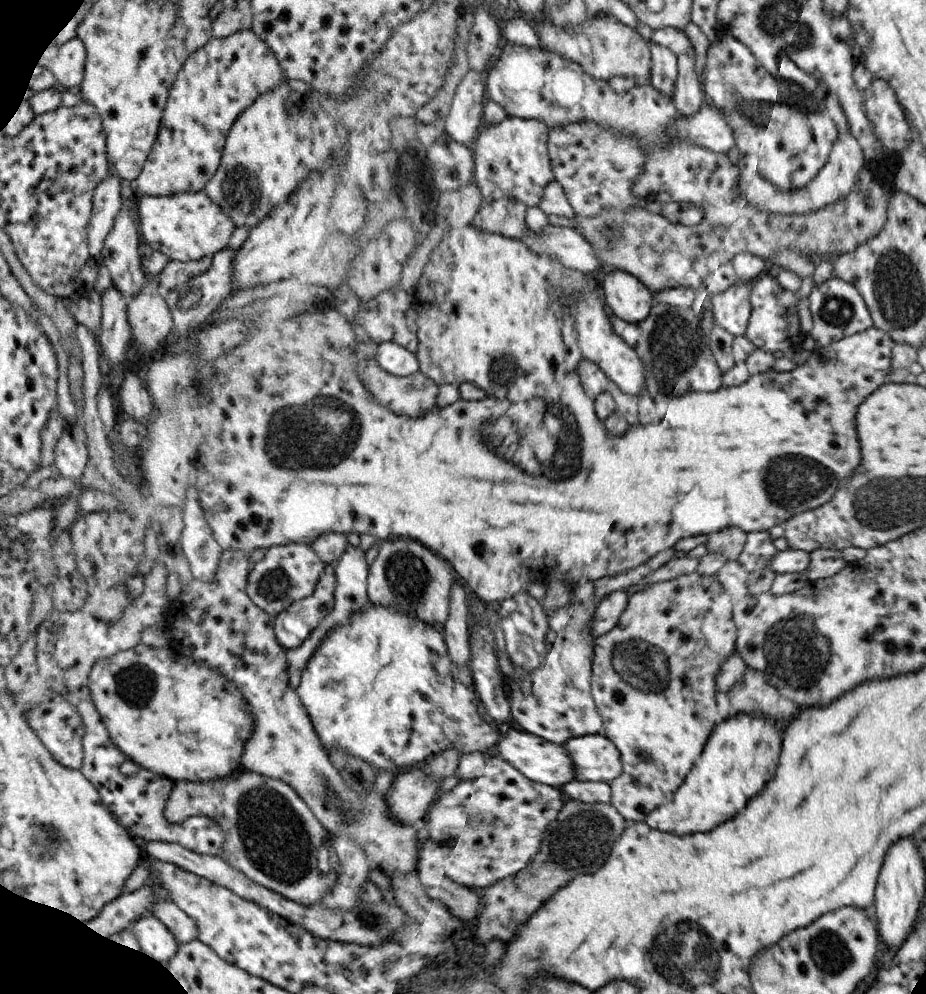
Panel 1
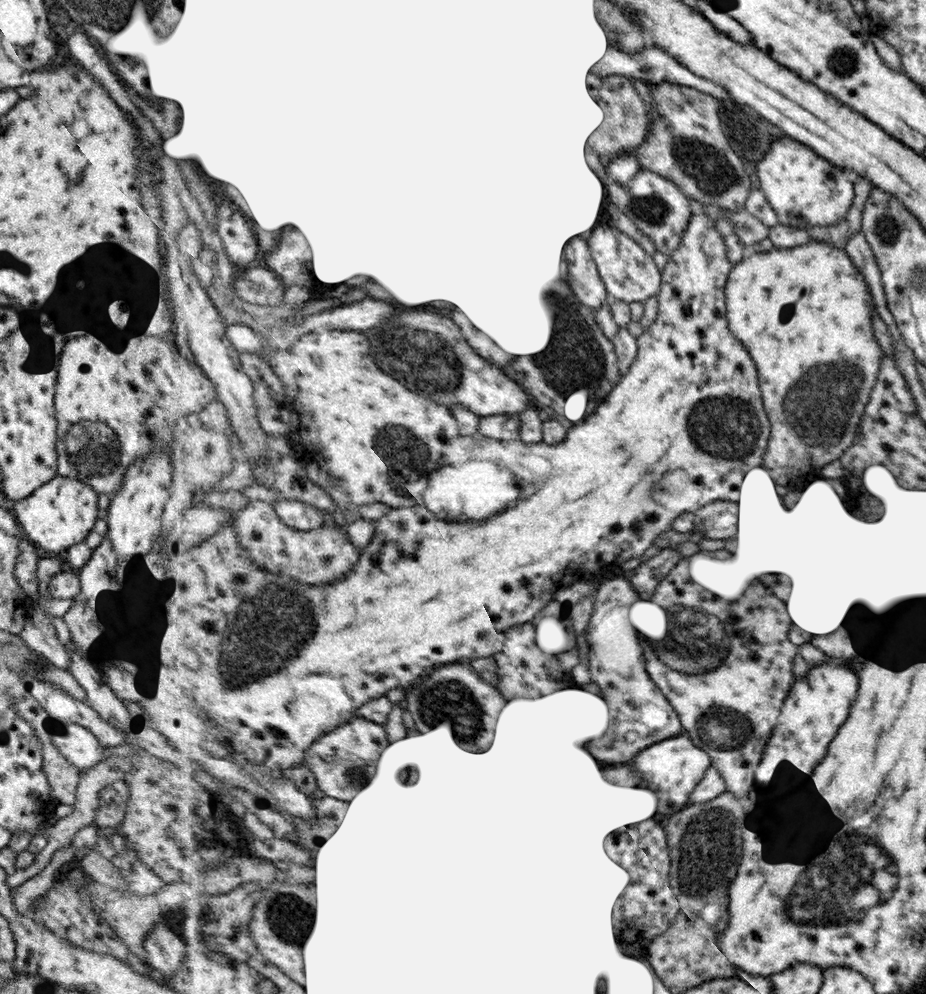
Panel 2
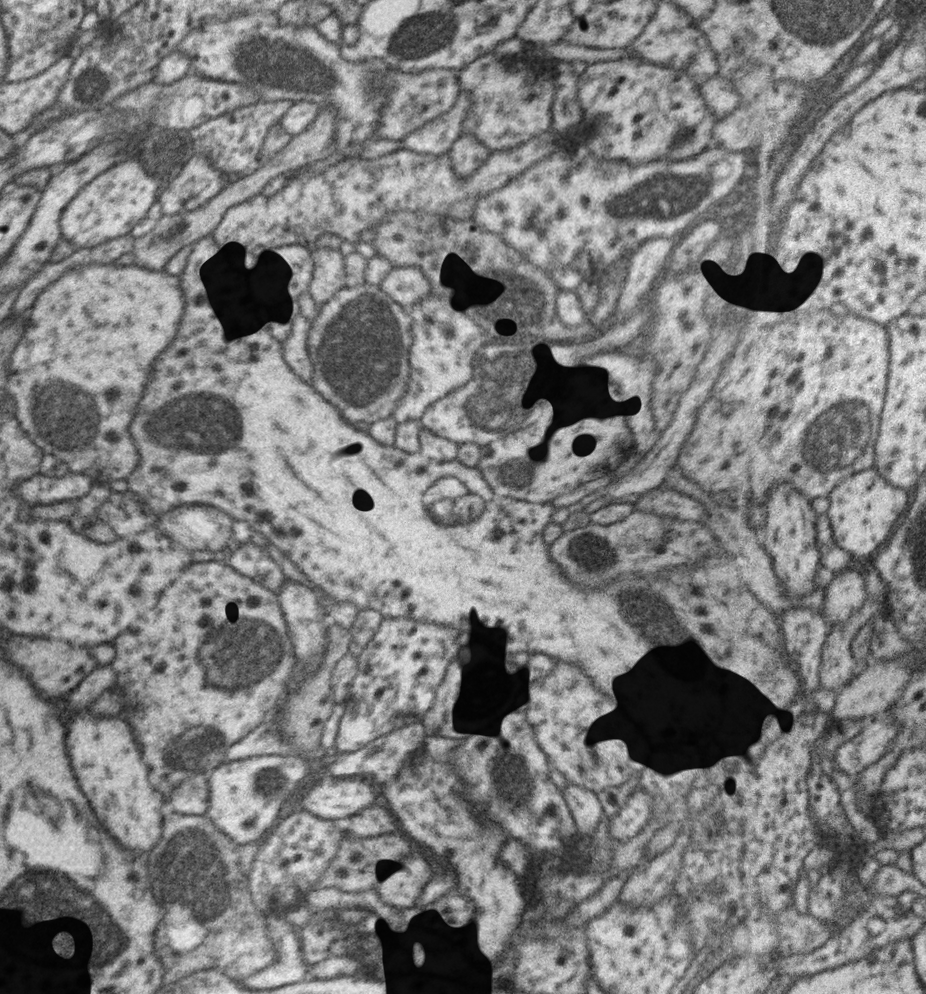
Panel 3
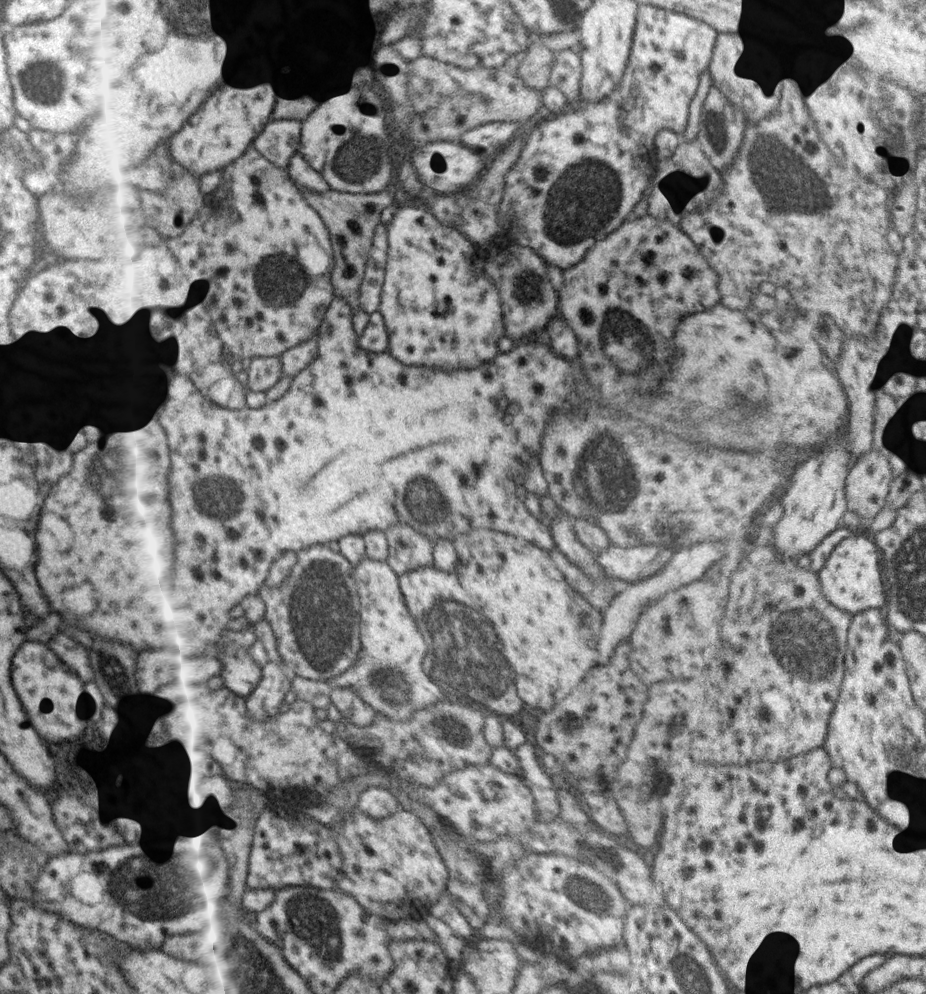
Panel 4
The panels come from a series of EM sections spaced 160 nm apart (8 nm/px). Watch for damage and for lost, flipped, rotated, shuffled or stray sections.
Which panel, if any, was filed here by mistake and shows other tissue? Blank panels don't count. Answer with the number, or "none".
none

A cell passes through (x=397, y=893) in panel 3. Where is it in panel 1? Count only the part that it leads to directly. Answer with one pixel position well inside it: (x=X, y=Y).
(x=411, y=798)

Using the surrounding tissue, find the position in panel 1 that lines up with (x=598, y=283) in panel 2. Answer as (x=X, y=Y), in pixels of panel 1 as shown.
(x=749, y=314)

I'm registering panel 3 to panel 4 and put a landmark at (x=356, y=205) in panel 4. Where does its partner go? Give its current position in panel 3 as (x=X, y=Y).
(x=295, y=743)

